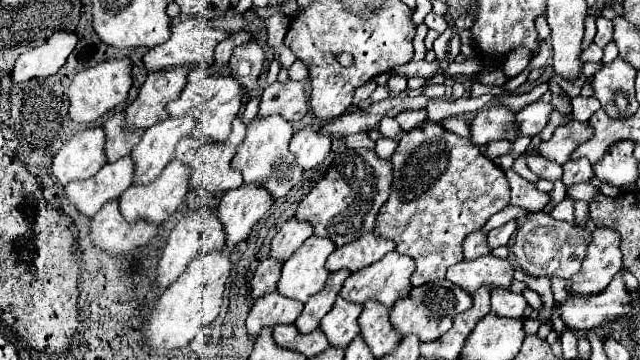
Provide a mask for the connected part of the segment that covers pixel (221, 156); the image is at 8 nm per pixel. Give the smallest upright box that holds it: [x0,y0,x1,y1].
[173,118,245,213]

